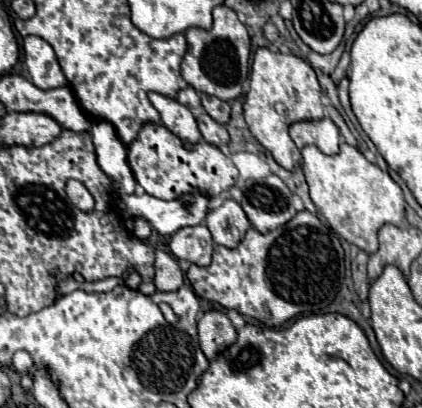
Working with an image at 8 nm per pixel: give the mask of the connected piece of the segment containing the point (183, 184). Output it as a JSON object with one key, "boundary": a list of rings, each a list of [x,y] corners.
{"boundary":[[[143,123],[137,137],[127,145],[127,163],[133,171],[135,181],[153,197],[159,199],[175,199],[183,193],[191,193],[191,191],[207,191],[211,197],[219,195],[221,191],[229,189],[235,181],[237,181],[237,169],[235,165],[211,143],[207,141],[199,141],[193,147],[185,147],[183,139],[179,139],[175,133],[171,133],[163,123]]]}

